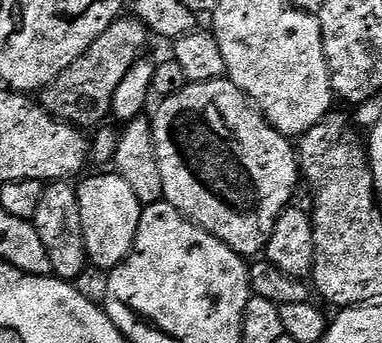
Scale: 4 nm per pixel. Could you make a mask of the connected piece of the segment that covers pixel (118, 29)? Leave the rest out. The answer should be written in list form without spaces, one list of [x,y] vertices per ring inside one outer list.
[[[135,18],[115,20],[106,34],[102,34],[102,38],[98,38],[98,42],[94,42],[82,58],[78,58],[78,62],[70,62],[70,66],[66,66],[66,70],[62,70],[62,74],[58,74],[58,78],[54,78],[54,82],[39,93],[39,104],[64,124],[73,124],[81,130],[95,129],[100,126],[95,124],[109,119],[114,90],[118,90],[122,78],[130,74],[130,66],[137,64],[147,53],[144,51],[148,48],[148,39],[148,27],[142,21]]]

